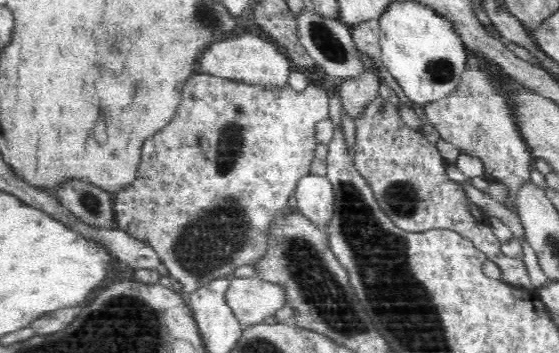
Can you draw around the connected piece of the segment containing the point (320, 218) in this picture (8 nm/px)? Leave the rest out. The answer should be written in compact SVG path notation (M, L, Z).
M308 175L295 187L297 209L311 222L327 229L336 214L336 193L327 178Z

